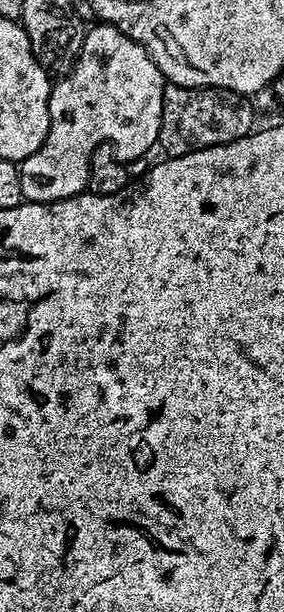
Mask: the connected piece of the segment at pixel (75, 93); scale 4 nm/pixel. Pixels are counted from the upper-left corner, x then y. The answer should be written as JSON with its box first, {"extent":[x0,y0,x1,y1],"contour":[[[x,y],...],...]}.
{"extent":[20,22,167,203],"contour":[[[98,22],[98,27],[90,26],[85,33],[85,40],[81,46],[79,57],[75,61],[75,65],[71,69],[69,75],[60,76],[52,84],[49,93],[49,132],[43,141],[43,145],[35,153],[31,153],[31,157],[20,160],[21,168],[21,184],[23,185],[23,200],[31,203],[54,203],[55,201],[63,201],[70,199],[76,195],[82,194],[89,185],[89,162],[91,161],[91,153],[101,143],[107,143],[113,148],[118,159],[126,165],[133,165],[136,159],[141,159],[148,153],[152,147],[158,146],[157,138],[161,132],[161,122],[163,121],[163,93],[167,86],[167,80],[161,74],[161,70],[157,68],[157,62],[149,55],[149,50],[141,43],[135,42],[131,37],[127,37],[119,28],[113,27],[110,23]]]}

